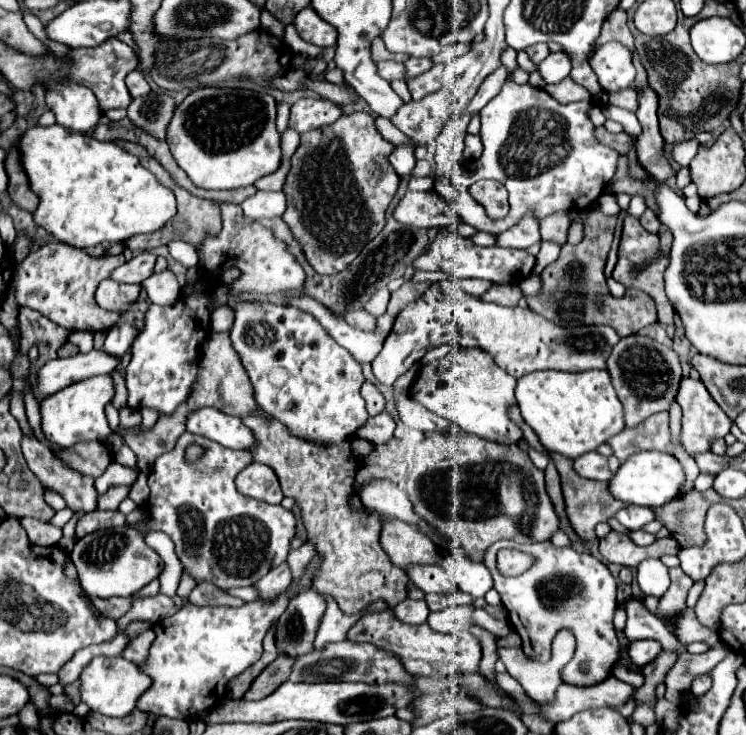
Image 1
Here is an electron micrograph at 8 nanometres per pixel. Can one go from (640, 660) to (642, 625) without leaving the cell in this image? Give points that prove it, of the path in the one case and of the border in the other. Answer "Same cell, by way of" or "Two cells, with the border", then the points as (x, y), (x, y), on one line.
Two cells, with the border (627, 645), (636, 643), (637, 640), (656, 640), (664, 648), (664, 651)

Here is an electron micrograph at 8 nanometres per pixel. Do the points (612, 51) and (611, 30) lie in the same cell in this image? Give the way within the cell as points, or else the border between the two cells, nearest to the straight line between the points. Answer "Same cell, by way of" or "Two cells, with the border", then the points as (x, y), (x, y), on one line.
Two cells, with the border (589, 62), (594, 57), (595, 50), (599, 46), (607, 44), (607, 42), (621, 42), (632, 52)

